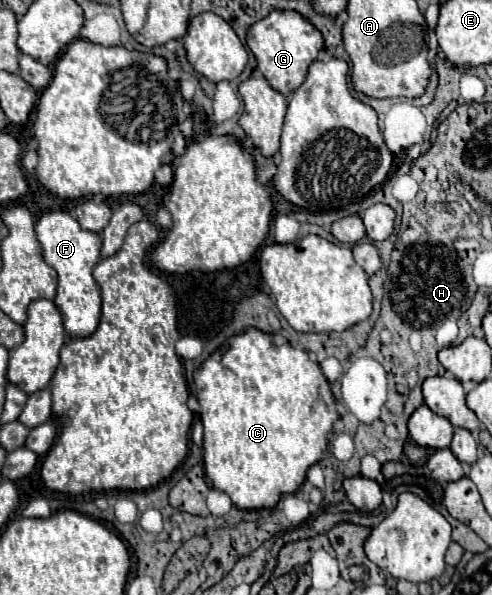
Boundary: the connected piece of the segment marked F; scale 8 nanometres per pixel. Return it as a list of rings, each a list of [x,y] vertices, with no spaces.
[[[48,212],[36,224],[36,236],[42,244],[44,260],[58,272],[58,294],[56,306],[64,316],[64,328],[72,338],[90,336],[100,322],[102,296],[100,286],[96,284],[92,270],[100,262],[102,238],[96,232],[80,228],[78,220],[74,220],[66,212]]]

